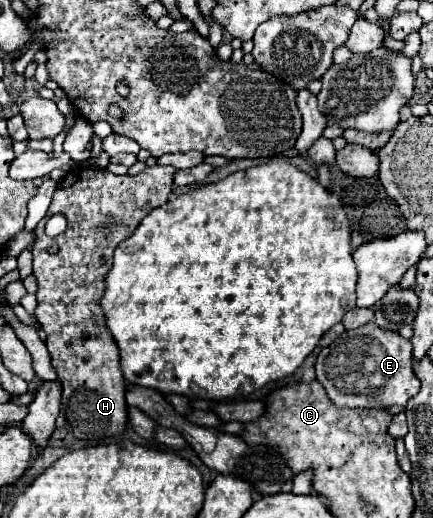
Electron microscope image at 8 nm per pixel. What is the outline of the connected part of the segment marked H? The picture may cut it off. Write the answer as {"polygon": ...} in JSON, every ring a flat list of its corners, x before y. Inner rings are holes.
{"polygon":[[154,166,146,168,138,176,116,176,108,170,96,168,74,168,60,182,52,196,52,204,48,208,48,218,54,214,64,214,68,218,68,228,64,234,50,238,44,234,44,224,36,226,36,240,32,246,34,254,34,276,38,280,38,308,36,320,46,332,46,346,52,358,52,366,62,382,62,408,64,416,78,440,98,442,112,440,112,436,120,436,126,426,126,382,120,372,118,362,118,346,114,344,104,314,98,306,100,296,104,292,104,276,112,266,112,254,118,242,128,238,138,222,154,208,168,202,168,196,174,186,174,166],[58,244,58,252,50,254,48,248]]}

